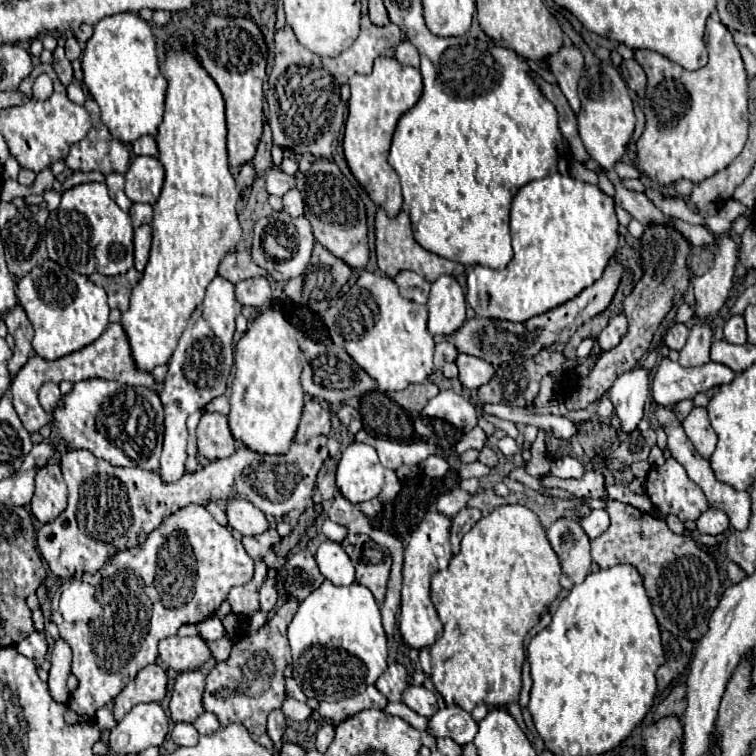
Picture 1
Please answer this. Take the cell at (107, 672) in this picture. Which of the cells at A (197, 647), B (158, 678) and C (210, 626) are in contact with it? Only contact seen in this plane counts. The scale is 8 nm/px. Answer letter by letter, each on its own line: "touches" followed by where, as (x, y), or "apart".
A: touches (160, 641)
B: touches (132, 679)
C: touches (204, 619)

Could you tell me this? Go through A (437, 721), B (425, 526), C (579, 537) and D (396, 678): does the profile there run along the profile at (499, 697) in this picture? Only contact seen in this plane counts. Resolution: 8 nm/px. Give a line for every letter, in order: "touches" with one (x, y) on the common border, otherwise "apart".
A: touches (458, 706)
B: touches (432, 601)
C: touches (556, 556)
D: apart

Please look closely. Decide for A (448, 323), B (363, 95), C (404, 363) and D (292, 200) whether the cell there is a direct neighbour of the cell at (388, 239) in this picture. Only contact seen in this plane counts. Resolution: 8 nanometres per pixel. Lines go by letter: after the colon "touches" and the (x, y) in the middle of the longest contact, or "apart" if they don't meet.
A: touches (446, 274)
B: touches (387, 214)
C: touches (386, 275)
D: apart

